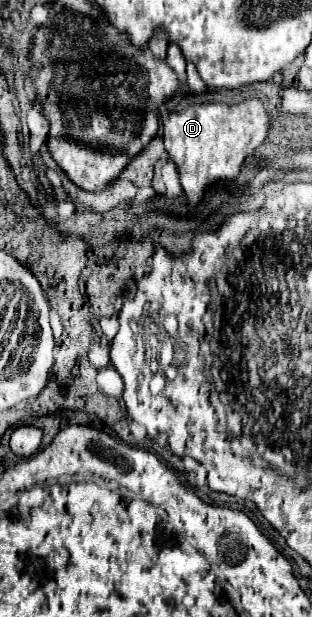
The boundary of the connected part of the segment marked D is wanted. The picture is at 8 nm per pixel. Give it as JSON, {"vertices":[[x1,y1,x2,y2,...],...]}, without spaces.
{"vertices":[[246,100,240,104,194,104,168,110,164,124,164,146,170,160,178,166,182,188,190,206,202,200,204,190,216,180,232,180,238,176,248,150,258,148,268,134,270,114,262,102]]}

